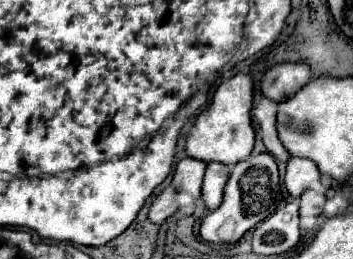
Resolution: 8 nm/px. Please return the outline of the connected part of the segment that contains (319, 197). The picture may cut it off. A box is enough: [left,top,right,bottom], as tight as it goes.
[300,190,326,216]

